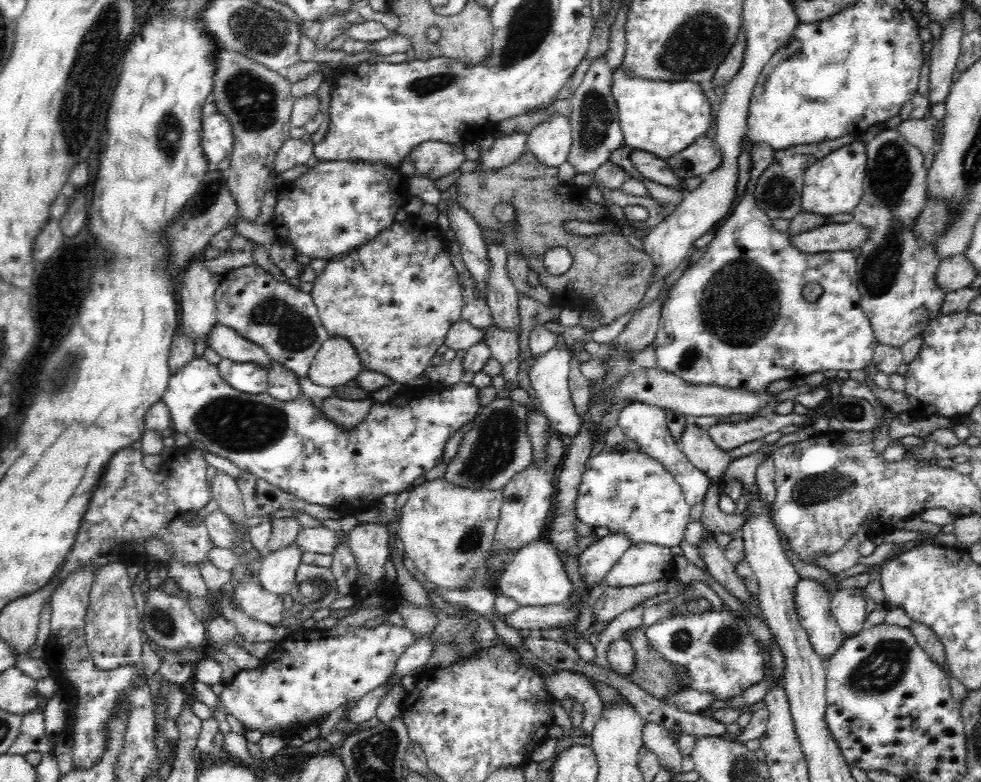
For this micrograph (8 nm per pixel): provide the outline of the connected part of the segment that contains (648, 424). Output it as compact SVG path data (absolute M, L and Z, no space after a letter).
M630 403L620 412L617 425L624 432L626 441L632 440L640 447L639 451L655 459L658 463L664 465L668 472L674 475L676 483L680 485L681 491L685 496L686 502L694 506L700 502L706 490L712 484L711 481L698 469L695 468L684 456L684 453L678 449L677 443L672 439L670 430L667 428L665 420L665 410L654 405L643 403Z

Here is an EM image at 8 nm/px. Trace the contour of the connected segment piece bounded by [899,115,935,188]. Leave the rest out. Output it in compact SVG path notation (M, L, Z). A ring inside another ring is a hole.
M930 115L927 119L903 120L899 125L900 134L924 155L924 169L926 170L926 188L928 187L927 172L934 159L934 124L935 119Z

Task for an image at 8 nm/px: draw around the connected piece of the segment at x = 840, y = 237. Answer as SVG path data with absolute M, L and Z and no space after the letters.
M854 219L846 223L820 225L798 236L789 237L789 241L806 254L836 251L857 253L868 239L869 228Z

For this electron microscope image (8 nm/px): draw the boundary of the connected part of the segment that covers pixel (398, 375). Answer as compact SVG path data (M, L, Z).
M394 221L388 228L380 230L372 240L368 240L366 244L358 246L354 250L342 255L332 256L326 261L326 265L322 272L314 276L312 280L312 289L310 296L317 306L317 311L324 329L330 337L342 337L350 341L350 345L354 347L356 355L360 357L360 370L370 370L378 372L381 375L388 377L390 384L406 385L414 381L416 378L423 375L423 372L428 368L430 359L436 355L436 350L445 344L448 329L456 322L461 320L461 310L463 306L463 296L459 285L459 274L450 262L446 239L444 240L444 250L426 250L426 246L422 248L420 238L414 238L414 234L408 230L408 224L402 221Z

